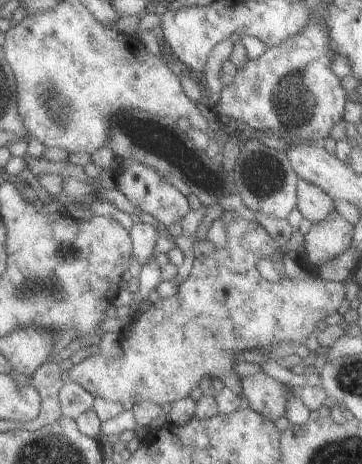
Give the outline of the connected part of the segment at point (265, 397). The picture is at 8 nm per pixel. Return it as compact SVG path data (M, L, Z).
M264 372L241 379L241 397L249 408L275 421L285 415L287 386Z

